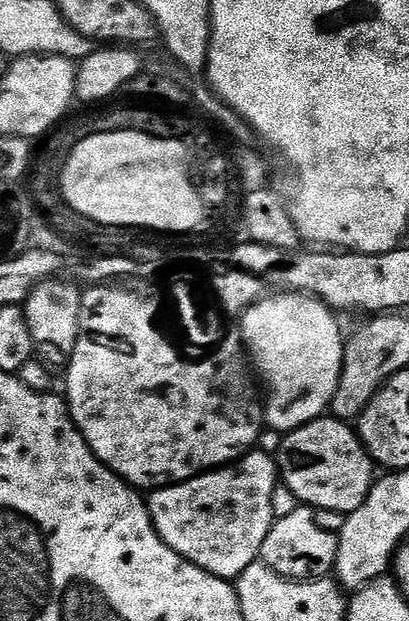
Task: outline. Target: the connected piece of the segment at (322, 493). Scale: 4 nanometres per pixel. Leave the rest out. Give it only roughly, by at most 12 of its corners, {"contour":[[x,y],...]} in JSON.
{"contour":[[326,415],[284,434],[277,472],[302,506],[354,513],[375,462]]}

